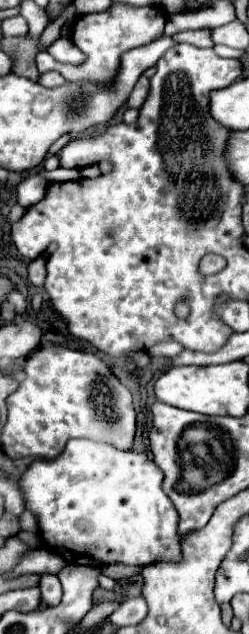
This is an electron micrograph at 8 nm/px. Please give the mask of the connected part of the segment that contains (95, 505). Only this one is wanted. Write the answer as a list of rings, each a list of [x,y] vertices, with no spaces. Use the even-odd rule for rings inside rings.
[[[72,440],[66,450],[54,460],[36,460],[20,478],[20,488],[26,498],[26,508],[38,518],[40,536],[44,542],[64,556],[70,564],[108,566],[114,562],[148,566],[152,562],[180,558],[178,514],[170,498],[162,490],[160,468],[150,456],[138,452],[122,452],[92,440]]]

